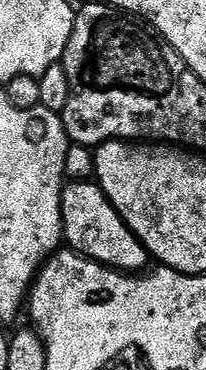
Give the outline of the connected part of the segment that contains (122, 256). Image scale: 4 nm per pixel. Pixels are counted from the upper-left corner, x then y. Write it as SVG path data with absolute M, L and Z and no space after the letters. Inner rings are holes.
M69 182L66 183L62 193L61 193L61 226L63 229L63 240L66 245L72 251L82 255L87 256L89 259L94 260L95 262L99 262L100 264L105 264L109 268L114 269L119 272L124 272L126 274L137 274L142 271L146 267L145 263L150 263L151 257L149 255L149 251L145 249L143 246L143 242L140 238L137 237L136 234L131 231L131 229L127 226L127 222L123 222L123 218L119 213L115 210L115 206L111 201L107 198L107 194L102 190L101 185L96 182Z

